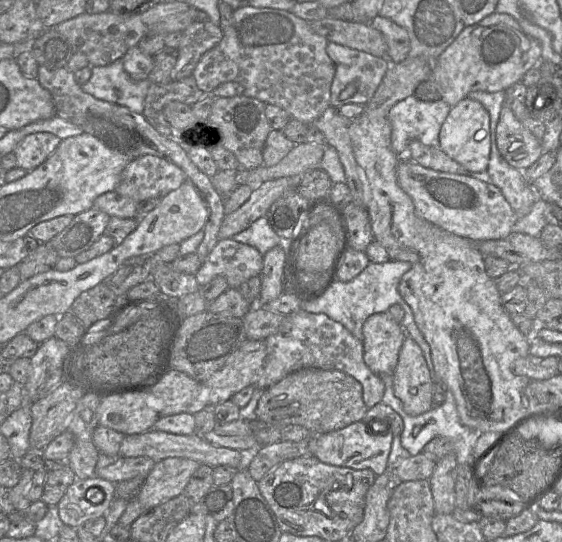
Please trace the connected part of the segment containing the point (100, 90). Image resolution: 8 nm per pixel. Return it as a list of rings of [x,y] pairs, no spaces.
[[[118,59],[110,65],[92,67],[91,77],[81,86],[82,90],[93,97],[127,107],[137,114],[142,114],[144,101],[151,82],[133,80],[123,67],[123,60]]]

